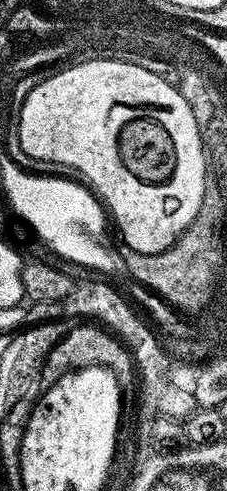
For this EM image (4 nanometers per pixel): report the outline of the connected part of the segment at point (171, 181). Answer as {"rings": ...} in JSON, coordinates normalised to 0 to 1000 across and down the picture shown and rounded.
{"rings":[[[370,126],[366,138],[313,143],[278,136],[225,157],[189,161],[145,175],[141,187],[88,218],[84,273],[97,305],[110,305],[110,314],[128,314],[145,328],[194,324],[225,336],[282,332],[361,344],[405,393],[471,422],[480,440],[524,440],[524,456],[542,456],[542,473],[559,473],[559,489],[577,489],[595,505],[630,505],[639,513],[678,517],[683,505],[753,497],[753,481],[789,481],[789,464],[819,466],[824,448],[872,436],[859,424],[877,424],[877,397],[894,393],[894,318],[877,277],[859,277],[850,224],[828,224],[815,206],[789,204],[775,187],[753,187],[744,173],[718,171],[709,159],[648,155],[648,147],[617,138],[573,138],[568,126]]]}

